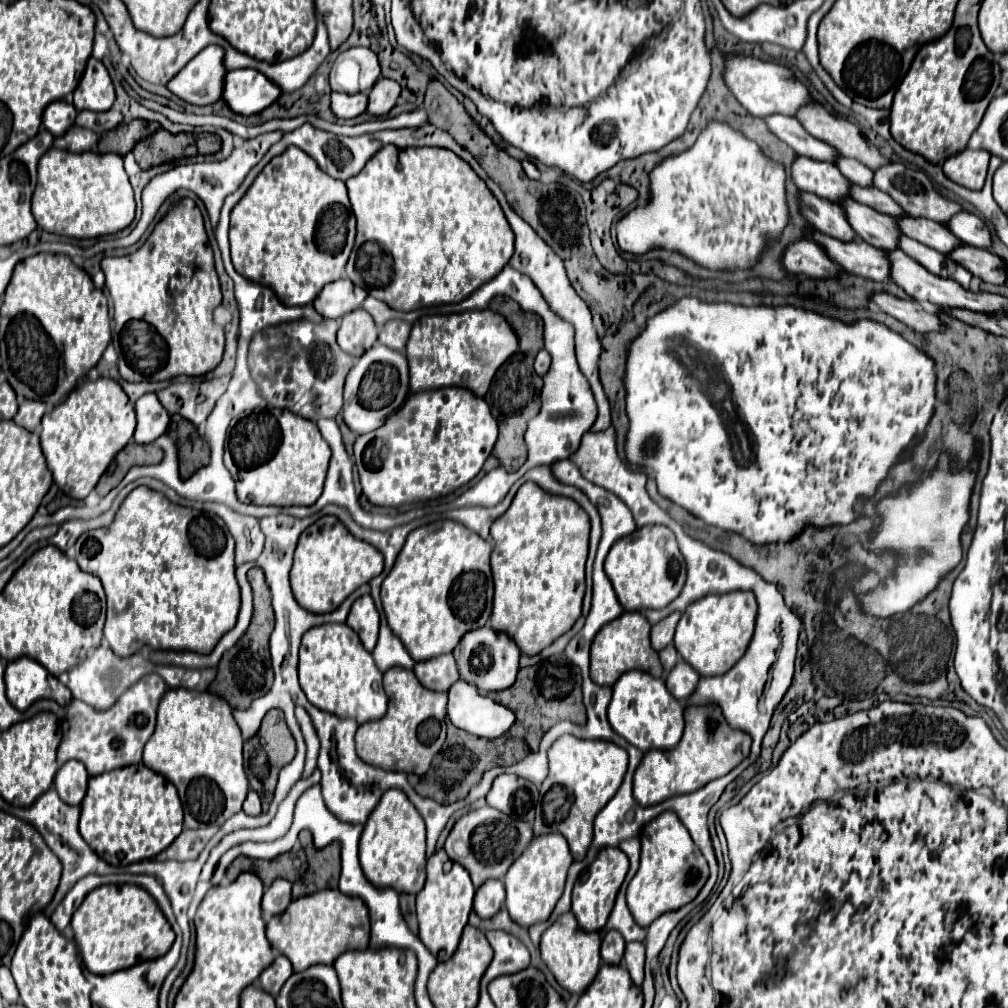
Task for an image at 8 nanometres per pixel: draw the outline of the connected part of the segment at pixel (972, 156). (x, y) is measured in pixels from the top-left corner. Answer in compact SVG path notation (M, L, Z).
M963 150L955 156L949 156L943 164L943 172L955 184L961 184L969 190L981 190L987 174L991 154L985 150Z

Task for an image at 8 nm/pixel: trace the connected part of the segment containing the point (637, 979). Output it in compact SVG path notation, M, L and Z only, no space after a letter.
M629 942L625 948L625 966L631 974L633 984L641 986L643 982L643 964L645 964L645 946L641 942Z

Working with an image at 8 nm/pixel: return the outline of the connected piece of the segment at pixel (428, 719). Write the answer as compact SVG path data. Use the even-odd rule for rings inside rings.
M391 668L383 674L383 688L389 698L389 710L381 720L361 724L355 734L357 756L383 770L413 772L423 776L433 756L441 750L445 742L445 692L433 692L419 684L415 674L405 668Z

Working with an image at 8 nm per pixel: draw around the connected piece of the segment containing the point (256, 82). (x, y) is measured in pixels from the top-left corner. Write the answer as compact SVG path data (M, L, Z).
M253 68L231 70L225 74L221 100L225 100L235 114L257 114L263 108L271 106L279 96L281 90Z

